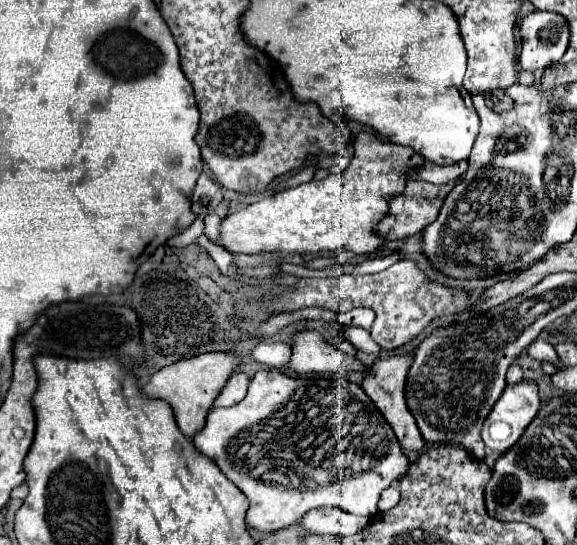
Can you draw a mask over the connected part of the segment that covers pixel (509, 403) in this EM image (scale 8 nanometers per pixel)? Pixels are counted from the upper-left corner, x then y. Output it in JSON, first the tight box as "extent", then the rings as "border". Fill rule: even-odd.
{"extent":[483,381,541,453],"border":[[[519,381],[517,385],[507,385],[503,395],[499,397],[499,401],[495,403],[493,411],[487,415],[485,423],[483,423],[483,443],[487,449],[505,453],[509,447],[513,447],[517,443],[517,439],[521,439],[521,435],[525,433],[525,427],[529,427],[531,419],[535,419],[537,411],[541,409],[541,401],[537,395],[537,385],[533,381]]]}

